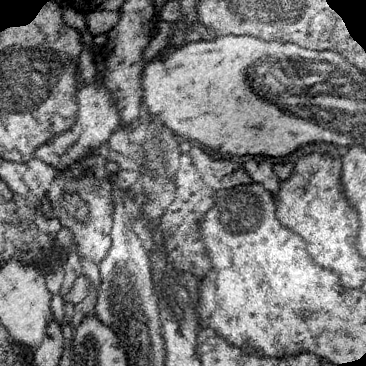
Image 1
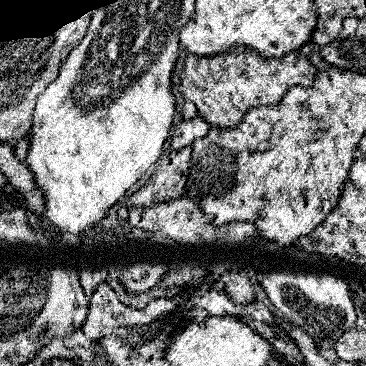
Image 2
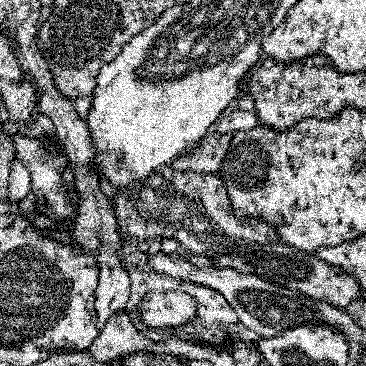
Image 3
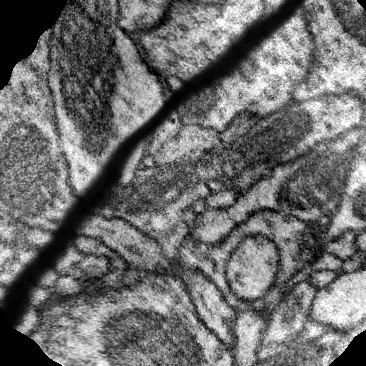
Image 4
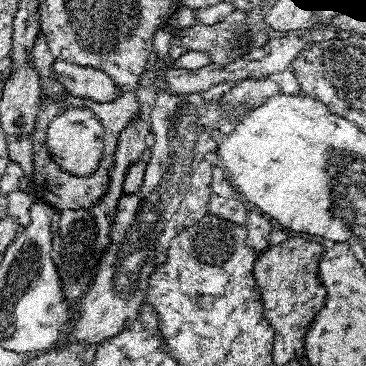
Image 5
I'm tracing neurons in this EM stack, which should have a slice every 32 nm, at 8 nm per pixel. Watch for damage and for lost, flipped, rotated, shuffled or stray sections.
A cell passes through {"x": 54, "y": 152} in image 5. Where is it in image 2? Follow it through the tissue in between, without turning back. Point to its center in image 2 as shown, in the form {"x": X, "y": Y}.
{"x": 141, "y": 277}

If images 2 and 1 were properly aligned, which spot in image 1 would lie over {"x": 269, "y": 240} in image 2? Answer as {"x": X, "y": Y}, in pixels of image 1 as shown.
{"x": 196, "y": 289}

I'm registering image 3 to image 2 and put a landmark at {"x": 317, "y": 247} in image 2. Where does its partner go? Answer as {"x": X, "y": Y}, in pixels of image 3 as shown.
{"x": 340, "y": 262}

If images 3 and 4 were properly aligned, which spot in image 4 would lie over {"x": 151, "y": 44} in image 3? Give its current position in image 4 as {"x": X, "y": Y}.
{"x": 72, "y": 121}

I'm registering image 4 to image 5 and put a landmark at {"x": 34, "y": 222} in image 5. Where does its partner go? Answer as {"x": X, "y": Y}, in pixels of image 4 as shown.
{"x": 344, "y": 230}

